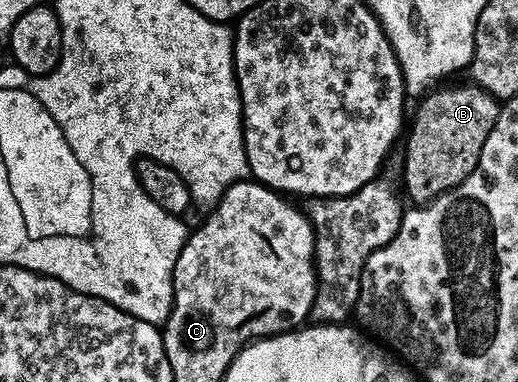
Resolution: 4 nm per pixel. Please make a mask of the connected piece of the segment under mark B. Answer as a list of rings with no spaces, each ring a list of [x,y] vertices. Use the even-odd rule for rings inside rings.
[[[474,83],[466,84],[460,89],[436,88],[420,100],[424,101],[405,137],[407,158],[403,161],[403,181],[412,202],[426,203],[446,189],[456,189],[477,167],[481,147],[497,123],[501,105],[494,94]]]

